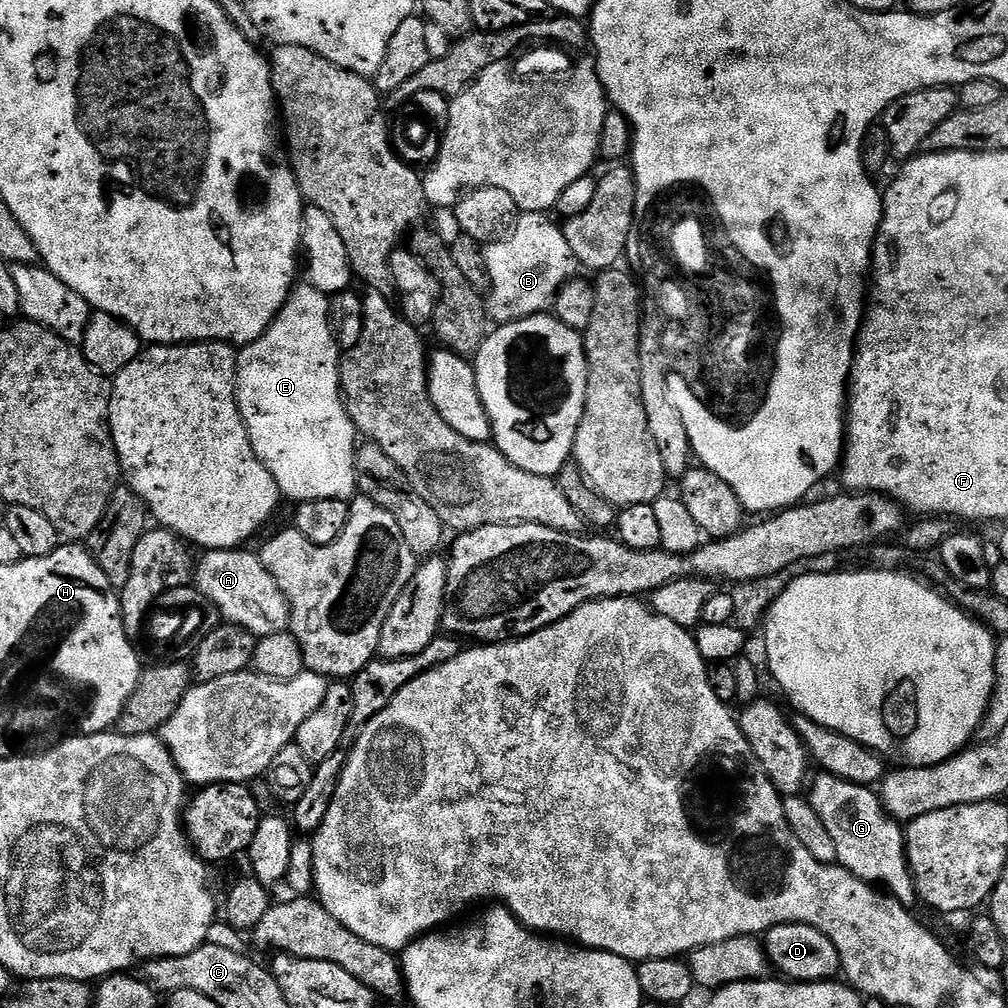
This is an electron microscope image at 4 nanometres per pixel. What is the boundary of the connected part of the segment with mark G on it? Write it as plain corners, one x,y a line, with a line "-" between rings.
823,770
817,773
811,777
806,798
810,806
814,806
818,818
822,818
838,850
836,863
870,886
879,886
892,899
902,902
905,908
915,909
918,897
904,845
905,829
884,811
879,795
871,787
846,782

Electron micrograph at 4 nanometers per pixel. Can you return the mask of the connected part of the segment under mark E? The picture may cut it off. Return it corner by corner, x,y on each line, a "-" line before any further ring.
300,282
293,287
287,302
274,318
271,326
254,342
243,345
236,358
236,401
244,419
250,442
254,446
254,454
270,470
274,482
278,482
281,497
285,501
299,502
314,498
338,498
351,501
358,492
356,478
356,450
358,447
358,433
350,414
344,405
344,397
340,394
340,358
342,349
336,344
336,339
330,326
330,296
329,293
318,290
311,282

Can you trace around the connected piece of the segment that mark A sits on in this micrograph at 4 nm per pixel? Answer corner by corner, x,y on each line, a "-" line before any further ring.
213,548
194,564
194,586
207,598
227,623
250,630
256,637
289,631
290,606
286,594
278,590
278,582
270,578
270,570
262,566
255,551
240,548

